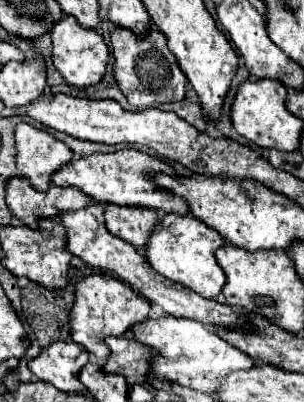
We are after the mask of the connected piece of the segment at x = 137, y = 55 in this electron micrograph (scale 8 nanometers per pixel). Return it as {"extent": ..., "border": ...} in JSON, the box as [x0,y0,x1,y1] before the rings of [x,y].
{"extent":[110,26,186,108],"border":[[[152,26],[146,36],[138,36],[126,28],[116,28],[110,34],[112,58],[114,58],[114,80],[122,94],[134,108],[150,108],[152,104],[176,102],[184,98],[186,76],[182,74],[178,60],[166,46],[166,36]]]}

